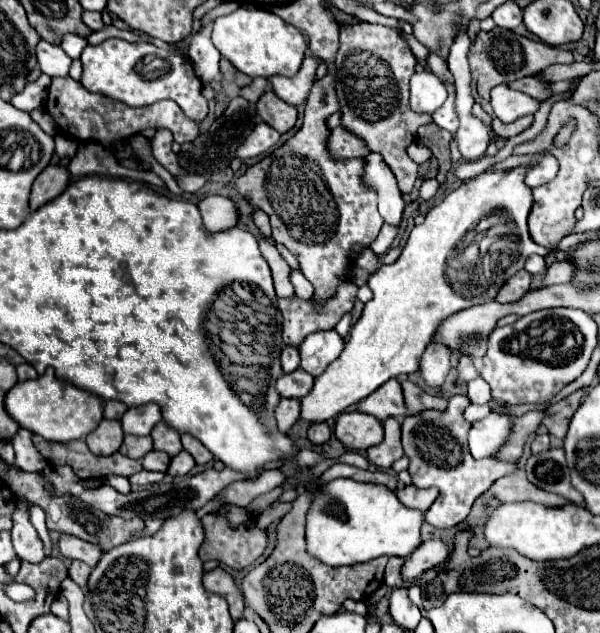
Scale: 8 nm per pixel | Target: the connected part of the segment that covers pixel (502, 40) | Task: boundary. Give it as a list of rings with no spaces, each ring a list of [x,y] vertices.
[[[496,27],[490,33],[478,33],[478,39],[470,47],[468,59],[470,59],[470,69],[472,69],[472,97],[492,117],[492,129],[496,133],[500,133],[500,137],[504,137],[504,139],[520,135],[522,131],[526,131],[532,125],[534,117],[522,117],[514,123],[502,123],[490,107],[490,89],[496,85],[502,85],[502,83],[510,83],[514,79],[534,77],[554,63],[572,63],[574,61],[570,51],[564,51],[560,47],[548,47],[542,41],[532,41],[532,39],[520,37],[520,35],[516,35],[508,29],[500,29],[500,27]]]

